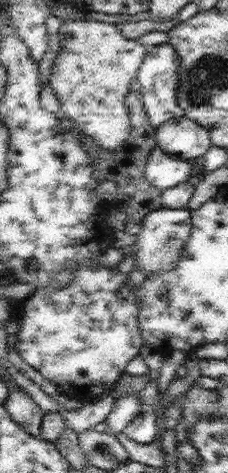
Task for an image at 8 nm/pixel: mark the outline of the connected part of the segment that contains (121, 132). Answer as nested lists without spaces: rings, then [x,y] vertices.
[[[93,20],[65,21],[59,30],[61,48],[55,60],[53,74],[50,78],[53,89],[59,94],[63,103],[63,114],[75,122],[75,126],[86,135],[91,136],[100,146],[117,154],[134,132],[131,118],[130,94],[134,92],[142,66],[146,64],[149,47],[138,39],[129,39],[119,26]]]

